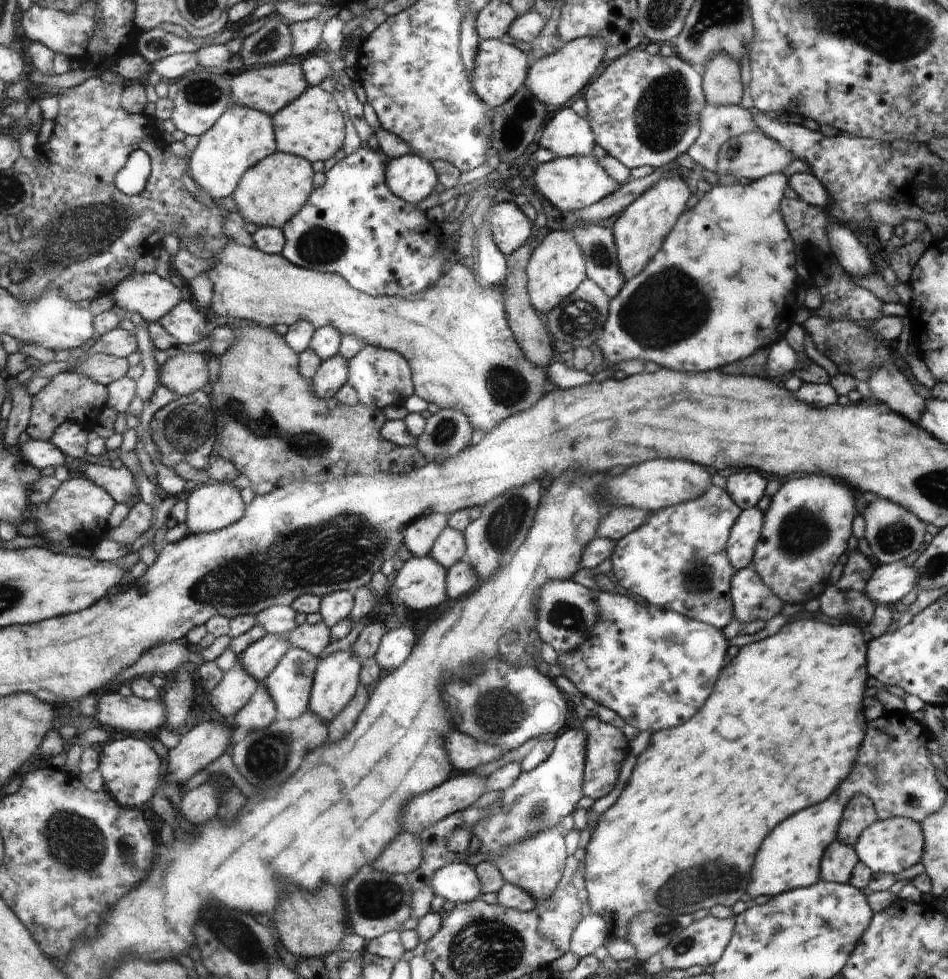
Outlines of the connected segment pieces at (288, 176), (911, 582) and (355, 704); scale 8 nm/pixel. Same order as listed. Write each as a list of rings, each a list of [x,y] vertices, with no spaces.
[[[278,150],[262,159],[256,166],[249,168],[239,180],[232,198],[236,201],[245,223],[252,222],[258,227],[281,229],[293,218],[312,195],[312,163],[305,158],[283,153]]]
[[[901,561],[880,565],[865,584],[864,594],[876,605],[896,604],[915,590],[916,575],[912,567]]]
[[[359,686],[357,694],[341,714],[336,715],[329,723],[328,730],[330,730],[330,742],[338,742],[342,740],[342,736],[346,736],[346,732],[350,732],[360,716],[360,712],[365,710],[366,703],[370,695],[369,688]]]

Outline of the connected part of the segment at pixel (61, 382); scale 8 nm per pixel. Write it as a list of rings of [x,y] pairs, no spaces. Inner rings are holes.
[[[65,372],[55,375],[51,383],[40,394],[35,396],[33,417],[27,432],[34,439],[52,441],[55,432],[66,421],[78,421],[82,426],[86,426],[86,414],[92,412],[98,414],[98,410],[104,406],[108,400],[108,388],[106,385],[93,381],[84,373]]]

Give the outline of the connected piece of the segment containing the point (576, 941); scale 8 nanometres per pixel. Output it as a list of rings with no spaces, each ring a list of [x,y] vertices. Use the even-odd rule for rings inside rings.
[[[590,913],[582,917],[581,922],[577,924],[577,928],[573,932],[572,951],[580,958],[594,954],[596,948],[603,946],[607,932],[606,922],[601,916]]]

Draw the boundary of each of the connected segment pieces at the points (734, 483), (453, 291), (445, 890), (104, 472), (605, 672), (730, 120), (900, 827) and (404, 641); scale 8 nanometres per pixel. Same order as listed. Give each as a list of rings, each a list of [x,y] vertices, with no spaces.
[[[739,470],[727,478],[725,489],[743,511],[756,506],[765,495],[767,484],[768,481],[755,471]]]
[[[238,243],[231,244],[231,245],[226,245],[221,251],[217,252],[217,255],[214,255],[213,258],[210,258],[208,260],[213,260],[213,265],[206,270],[207,277],[210,279],[210,282],[212,283],[212,288],[213,288],[213,295],[211,298],[211,307],[218,316],[228,316],[228,318],[242,318],[242,320],[246,321],[252,321],[261,325],[266,325],[267,327],[272,327],[274,324],[287,324],[290,326],[292,323],[298,322],[300,318],[302,320],[310,322],[312,326],[314,326],[315,329],[320,328],[320,327],[325,327],[325,326],[333,326],[334,328],[338,329],[338,332],[341,332],[342,336],[344,335],[356,335],[356,338],[359,338],[364,344],[366,345],[372,345],[375,347],[382,347],[391,351],[398,351],[401,353],[403,357],[405,357],[406,361],[409,361],[409,364],[412,366],[412,379],[413,379],[413,388],[414,392],[413,394],[416,396],[419,396],[421,399],[424,399],[425,401],[428,402],[434,402],[436,406],[439,406],[440,409],[454,409],[460,412],[463,412],[466,416],[469,416],[470,422],[472,422],[473,428],[482,428],[484,432],[488,433],[492,429],[498,428],[498,425],[502,424],[502,421],[505,421],[506,419],[509,419],[510,416],[512,415],[517,415],[519,412],[528,410],[529,408],[532,408],[543,396],[544,394],[544,386],[548,382],[546,382],[546,379],[548,380],[547,374],[544,374],[544,368],[543,367],[538,367],[536,365],[532,365],[529,359],[525,356],[525,353],[523,352],[523,348],[521,345],[517,343],[517,339],[515,334],[512,331],[511,326],[509,325],[508,321],[508,316],[507,312],[505,311],[505,305],[504,305],[504,300],[503,300],[503,286],[502,288],[496,288],[496,289],[491,289],[490,291],[486,291],[484,286],[480,284],[478,280],[478,276],[476,275],[476,269],[475,268],[468,268],[461,259],[456,258],[453,259],[448,263],[448,269],[446,271],[446,274],[444,276],[441,276],[440,279],[437,280],[436,283],[434,283],[432,286],[429,286],[428,290],[424,291],[420,296],[414,296],[412,295],[411,297],[399,297],[399,296],[392,296],[392,295],[369,295],[368,293],[363,293],[360,292],[358,289],[355,289],[349,281],[345,279],[342,275],[339,275],[338,273],[321,273],[320,271],[311,271],[310,269],[305,269],[302,267],[299,267],[298,265],[292,264],[290,261],[287,261],[285,257],[283,257],[281,254],[280,255],[269,255],[266,253],[263,253],[261,249],[257,249],[256,247],[247,247]]]
[[[448,863],[433,876],[436,892],[456,903],[470,902],[481,894],[476,868],[468,863]]]
[[[86,464],[84,466],[84,473],[80,476],[86,476],[94,484],[105,489],[106,492],[109,492],[109,495],[113,497],[116,502],[134,502],[135,497],[140,497],[140,490],[136,489],[135,478],[133,473],[130,472],[129,468],[120,467],[119,469],[114,466],[103,466],[98,464]]]
[[[601,589],[592,590],[599,608],[592,636],[577,649],[558,653],[558,665],[562,674],[574,683],[578,692],[589,696],[599,705],[614,710],[625,724],[638,730],[655,733],[664,728],[674,728],[690,720],[708,700],[722,670],[725,668],[726,636],[714,625],[686,618],[677,611],[636,601],[619,593]]]
[[[706,105],[701,110],[700,138],[687,151],[688,156],[703,169],[717,172],[718,153],[722,143],[742,133],[760,131],[751,110],[738,105]]]
[[[904,817],[892,819],[878,818],[870,828],[866,828],[860,840],[853,846],[860,862],[864,863],[873,873],[898,874],[916,862],[920,862],[922,850],[925,850],[925,838],[922,838],[922,828],[918,821]]]
[[[406,626],[396,627],[384,633],[374,657],[384,672],[393,671],[408,660],[415,644],[412,630]]]

